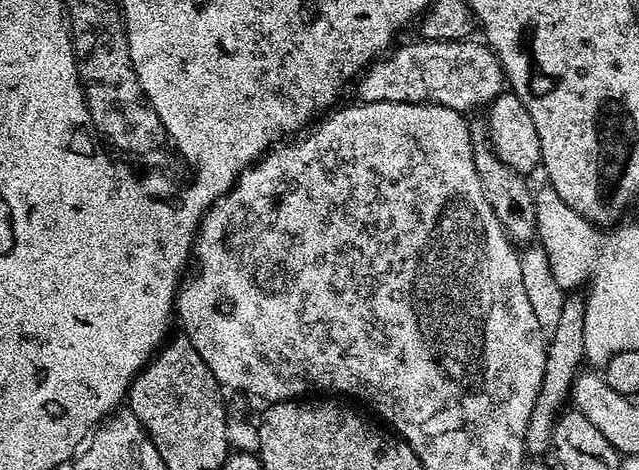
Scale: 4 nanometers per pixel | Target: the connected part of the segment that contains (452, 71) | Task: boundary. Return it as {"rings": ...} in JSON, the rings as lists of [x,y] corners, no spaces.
{"rings":[[[482,39],[426,40],[396,47],[369,64],[356,81],[360,103],[439,104],[460,114],[482,109],[504,91],[503,68],[495,51]]]}

